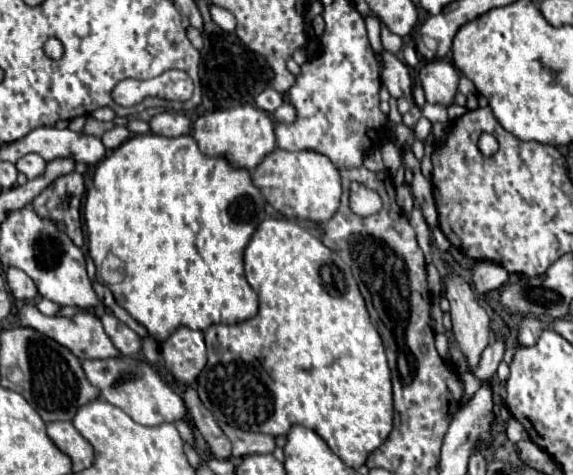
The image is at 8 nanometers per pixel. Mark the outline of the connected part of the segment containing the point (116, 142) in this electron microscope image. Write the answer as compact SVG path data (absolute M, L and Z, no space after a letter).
M111 127L109 131L105 131L105 135L101 137L101 141L103 141L103 145L107 147L107 149L117 149L123 141L127 141L129 139L129 131L127 131L127 127Z

